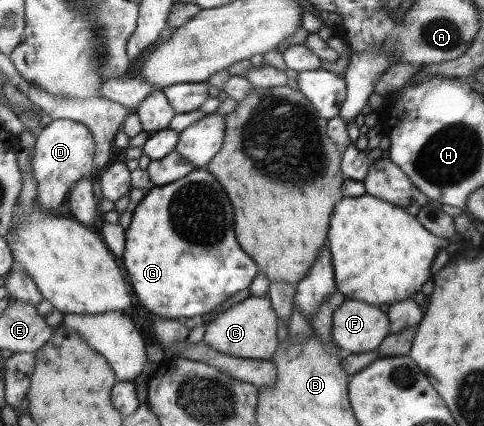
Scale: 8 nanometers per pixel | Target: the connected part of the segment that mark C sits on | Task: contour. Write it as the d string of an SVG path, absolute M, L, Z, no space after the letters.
M249 296L218 314L216 319L206 325L203 342L226 355L242 359L270 360L279 349L277 329L278 319L270 299L265 296Z

